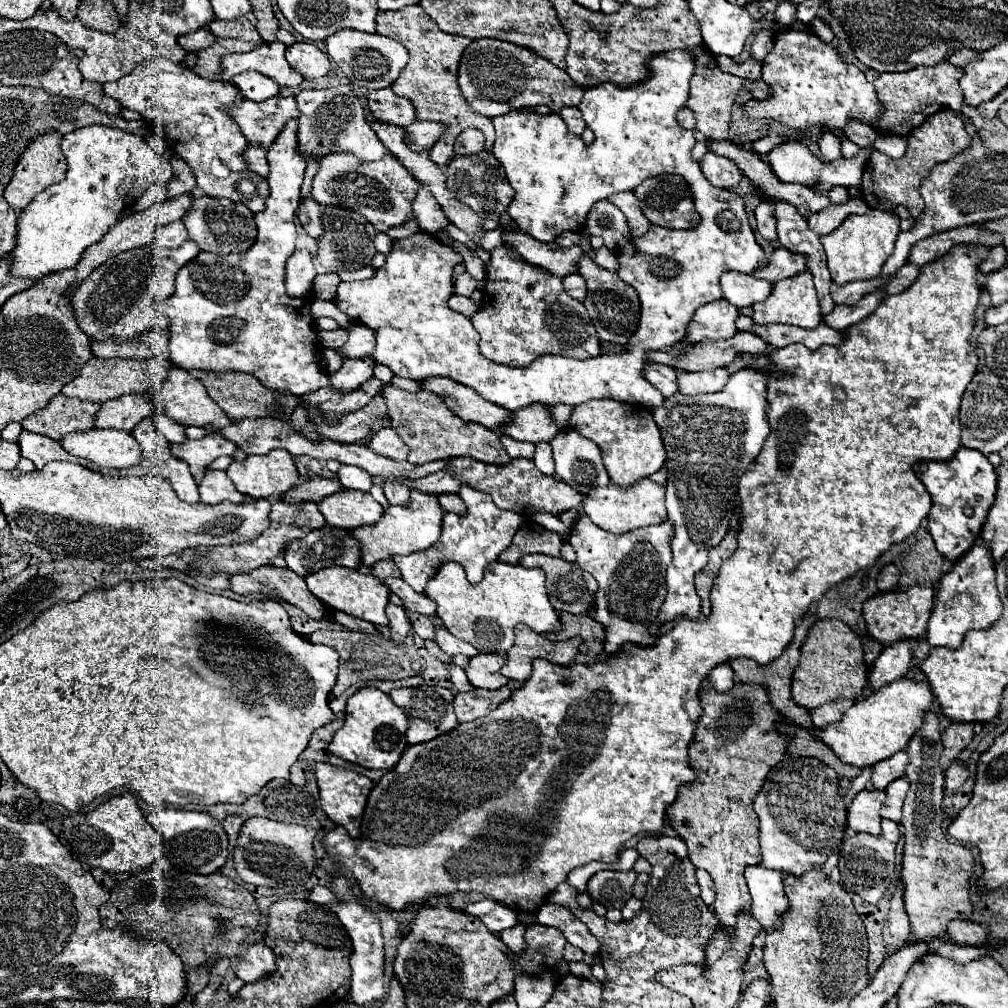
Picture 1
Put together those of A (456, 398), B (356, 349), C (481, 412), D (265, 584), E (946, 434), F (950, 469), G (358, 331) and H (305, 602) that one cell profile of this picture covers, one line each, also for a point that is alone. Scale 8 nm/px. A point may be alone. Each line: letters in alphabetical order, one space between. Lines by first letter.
A C
B G
D H
E
F

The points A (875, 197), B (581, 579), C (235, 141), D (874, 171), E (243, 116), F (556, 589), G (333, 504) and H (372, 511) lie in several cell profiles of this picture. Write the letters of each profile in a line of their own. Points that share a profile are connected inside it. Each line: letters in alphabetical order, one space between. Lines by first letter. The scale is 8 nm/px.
A D
B F
C
E
G H

